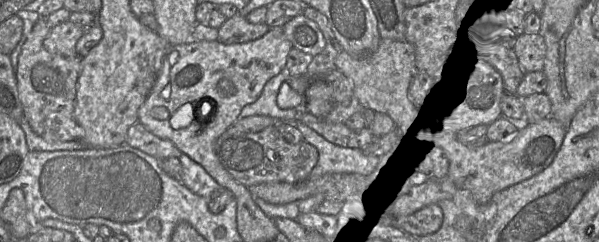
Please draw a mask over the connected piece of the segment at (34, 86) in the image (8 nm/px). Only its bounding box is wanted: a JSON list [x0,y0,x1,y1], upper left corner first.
[17,17,84,142]

